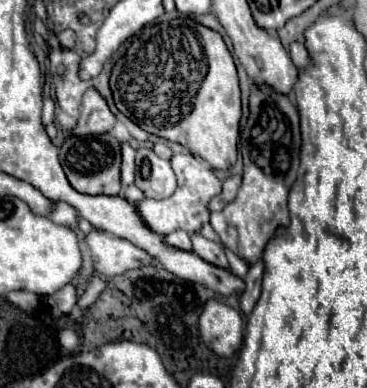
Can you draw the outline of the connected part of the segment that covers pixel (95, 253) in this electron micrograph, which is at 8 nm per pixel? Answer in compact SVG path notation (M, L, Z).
M92 229L84 241L90 247L94 271L104 277L114 277L128 269L140 269L142 265L152 263L152 257L130 241L98 229Z

